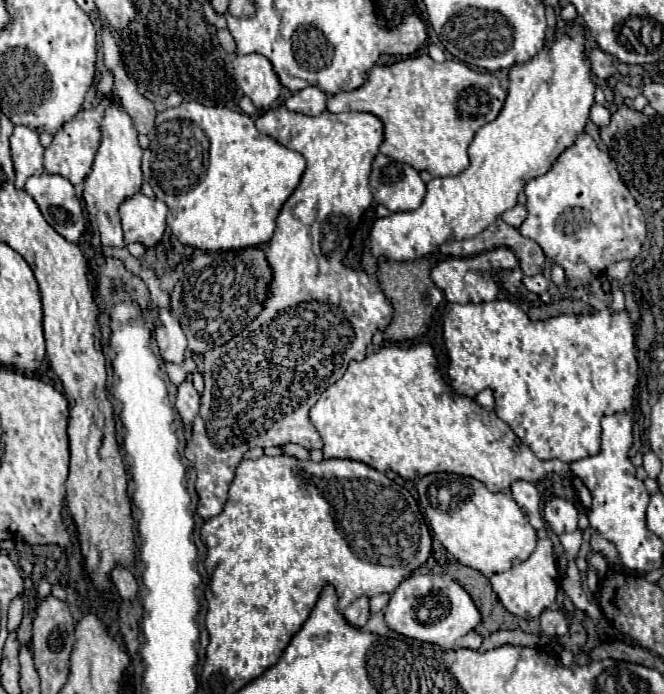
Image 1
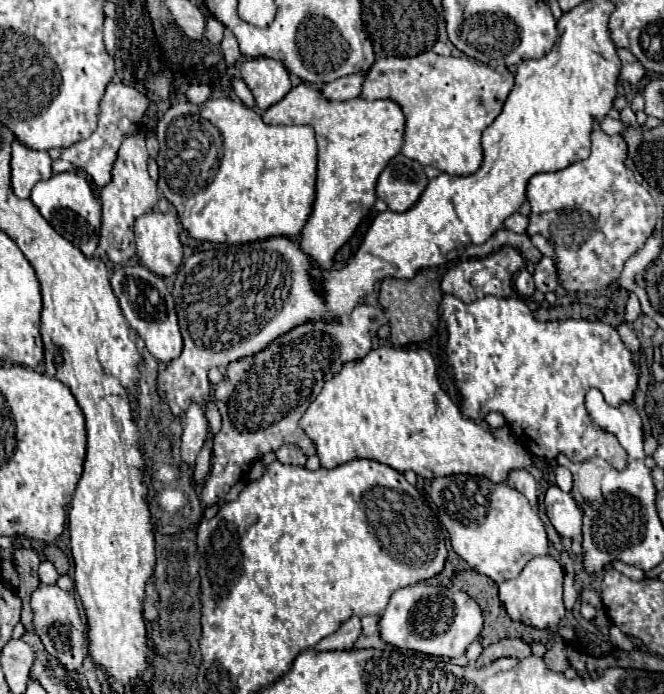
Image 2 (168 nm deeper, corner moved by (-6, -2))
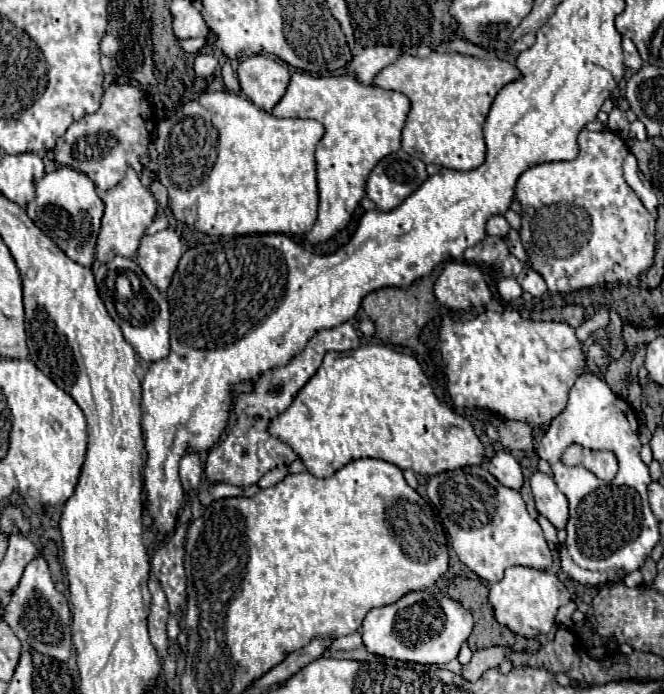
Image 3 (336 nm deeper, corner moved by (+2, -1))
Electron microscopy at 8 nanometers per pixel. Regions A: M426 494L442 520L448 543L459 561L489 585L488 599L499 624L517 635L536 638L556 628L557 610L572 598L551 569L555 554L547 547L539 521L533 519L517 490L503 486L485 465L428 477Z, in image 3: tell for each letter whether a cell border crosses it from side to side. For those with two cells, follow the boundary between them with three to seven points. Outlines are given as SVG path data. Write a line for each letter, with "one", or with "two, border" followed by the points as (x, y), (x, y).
A: two, border (550, 568), (512, 565), (500, 579), (489, 586)

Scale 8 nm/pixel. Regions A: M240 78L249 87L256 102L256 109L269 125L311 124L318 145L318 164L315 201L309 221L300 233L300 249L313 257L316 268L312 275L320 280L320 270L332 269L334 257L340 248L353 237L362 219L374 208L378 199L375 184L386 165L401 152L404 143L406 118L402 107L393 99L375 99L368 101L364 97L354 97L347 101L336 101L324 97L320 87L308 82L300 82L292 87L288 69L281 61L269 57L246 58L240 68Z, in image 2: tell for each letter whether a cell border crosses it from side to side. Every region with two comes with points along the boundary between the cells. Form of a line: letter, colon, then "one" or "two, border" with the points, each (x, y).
A: two, border (292, 87), (277, 102), (271, 104), (261, 113)

